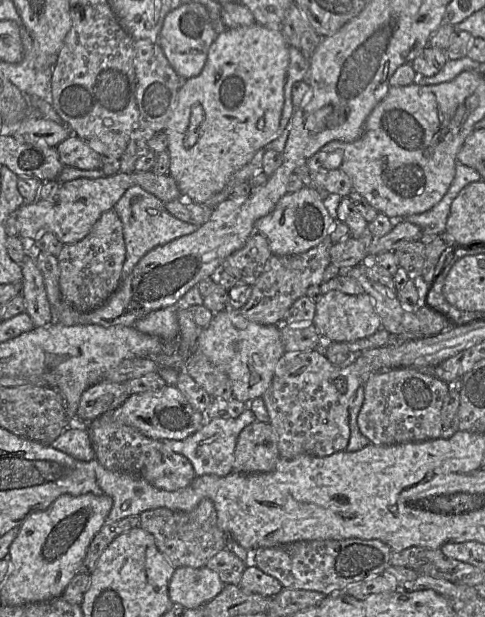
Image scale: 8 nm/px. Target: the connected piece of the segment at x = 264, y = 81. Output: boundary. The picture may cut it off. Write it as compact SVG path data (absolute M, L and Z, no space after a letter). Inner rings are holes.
M255 23L250 26L227 28L219 33L209 48L202 72L196 77L183 80L165 134L170 158L169 175L176 181L181 196L187 201L204 204L220 192L233 174L247 165L258 150L278 137L288 65L289 45L281 30L273 30ZM196 105L202 106L204 121L197 142L191 148L186 148L184 138L188 131L192 109Z

